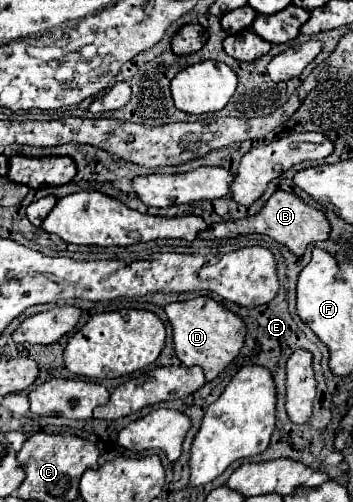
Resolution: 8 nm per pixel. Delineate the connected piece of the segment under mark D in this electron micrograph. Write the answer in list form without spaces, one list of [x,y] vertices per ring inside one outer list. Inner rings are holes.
[[[197,296],[193,300],[167,304],[163,306],[163,310],[173,328],[173,350],[177,358],[185,366],[201,366],[207,382],[217,378],[217,374],[225,370],[225,366],[239,354],[245,340],[245,324],[237,314],[229,312],[215,300]]]

